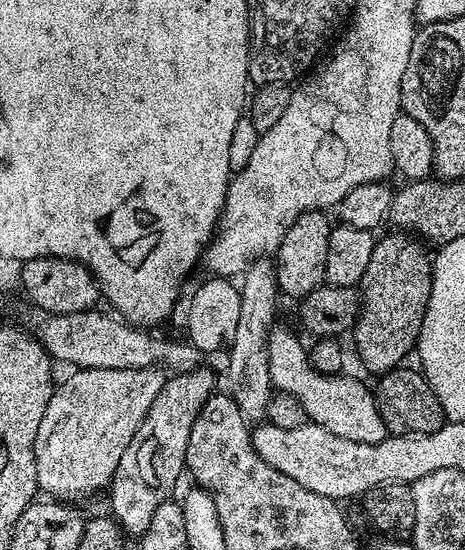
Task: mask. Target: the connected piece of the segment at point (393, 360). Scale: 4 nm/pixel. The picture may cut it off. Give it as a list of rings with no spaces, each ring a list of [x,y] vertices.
[[[393,230],[390,233],[373,245],[367,274],[363,274],[359,285],[363,301],[361,314],[351,329],[362,366],[376,374],[393,371],[408,352],[410,355],[416,349],[433,281],[433,261],[430,253],[425,253],[426,245],[404,231]]]

